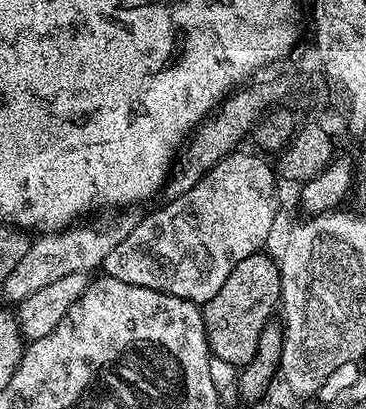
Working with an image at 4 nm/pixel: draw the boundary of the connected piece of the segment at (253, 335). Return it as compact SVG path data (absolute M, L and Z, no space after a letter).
M258 253L247 257L243 261L234 263L227 281L223 281L223 289L211 297L203 305L203 314L205 317L205 336L209 342L209 349L214 360L222 359L225 363L230 363L236 369L244 369L249 366L250 361L255 357L259 349L259 337L263 329L270 326L272 317L278 310L281 301L281 268L278 260L273 259L266 253Z

